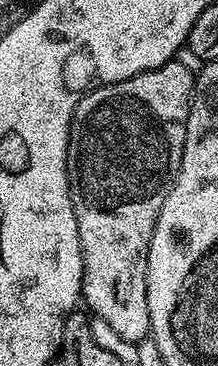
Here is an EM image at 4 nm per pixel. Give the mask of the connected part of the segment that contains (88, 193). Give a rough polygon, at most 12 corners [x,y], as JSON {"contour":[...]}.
{"contour":[[194,72],[81,99],[68,138],[82,303],[150,335],[148,250]]}

